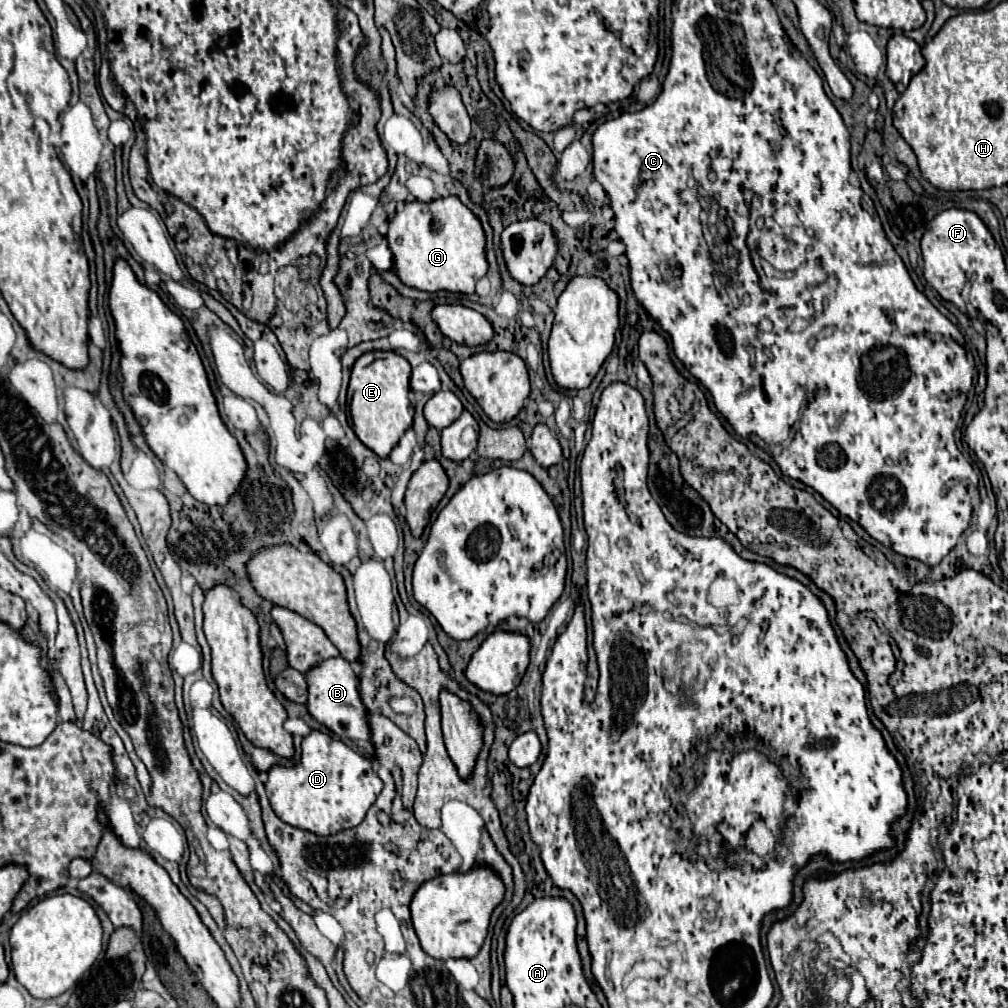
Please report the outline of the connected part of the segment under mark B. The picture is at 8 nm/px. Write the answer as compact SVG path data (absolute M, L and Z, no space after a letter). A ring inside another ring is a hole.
M332 657L326 661L320 661L312 669L304 673L308 683L308 713L312 719L328 727L334 735L342 739L370 739L370 729L366 721L366 709L362 705L360 693L358 693L358 677L352 671L350 663L342 657Z

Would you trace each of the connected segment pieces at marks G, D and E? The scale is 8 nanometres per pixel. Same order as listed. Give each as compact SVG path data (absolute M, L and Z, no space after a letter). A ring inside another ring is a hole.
M458 197L434 199L430 203L404 203L404 207L388 221L386 241L394 257L392 271L404 285L420 291L434 293L446 289L470 295L474 293L478 279L488 271L482 225Z
M312 731L304 737L298 765L276 765L268 771L266 781L266 793L274 813L284 823L316 835L334 835L342 829L356 827L380 791L382 779L372 771L372 761L322 731Z
M392 351L364 353L352 367L348 385L348 405L352 415L352 429L356 437L374 451L380 459L396 447L398 439L412 425L414 409L408 401L410 393L410 363Z

